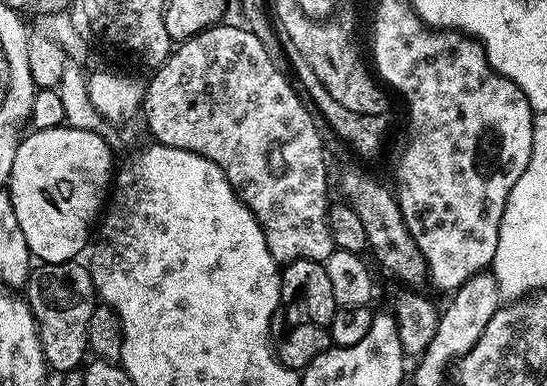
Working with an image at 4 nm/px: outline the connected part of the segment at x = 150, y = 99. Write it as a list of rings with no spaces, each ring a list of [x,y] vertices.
[[[224,26],[208,27],[205,31],[199,31],[194,37],[183,40],[168,56],[168,60],[151,72],[152,80],[146,83],[144,87],[142,119],[145,119],[152,126],[153,136],[151,138],[155,142],[167,147],[177,147],[178,149],[186,149],[199,155],[205,155],[207,159],[214,161],[214,165],[218,165],[218,169],[222,169],[226,181],[230,181],[236,196],[250,209],[250,213],[254,213],[254,217],[266,237],[266,245],[275,257],[277,264],[287,265],[299,259],[309,259],[315,263],[323,263],[325,259],[330,257],[334,248],[330,225],[328,224],[328,208],[330,206],[330,198],[328,199],[328,163],[324,160],[324,139],[320,136],[319,129],[316,128],[317,120],[314,118],[309,104],[302,98],[301,92],[294,86],[293,80],[287,74],[284,76],[280,72],[280,67],[276,64],[277,60],[274,56],[266,53],[266,45],[262,45],[262,41],[258,41],[258,37],[254,37],[254,33],[249,31],[247,26]]]

